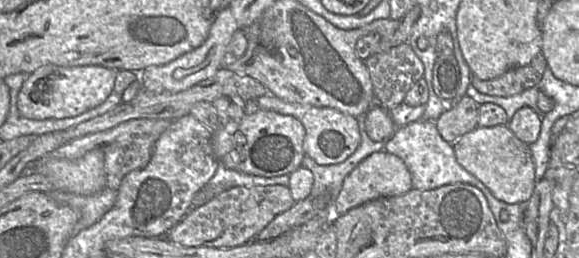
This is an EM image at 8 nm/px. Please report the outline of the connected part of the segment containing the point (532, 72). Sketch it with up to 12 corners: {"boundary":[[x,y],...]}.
{"boundary":[[540,52],[529,64],[472,84],[483,94],[513,96],[537,86],[547,66]]}

